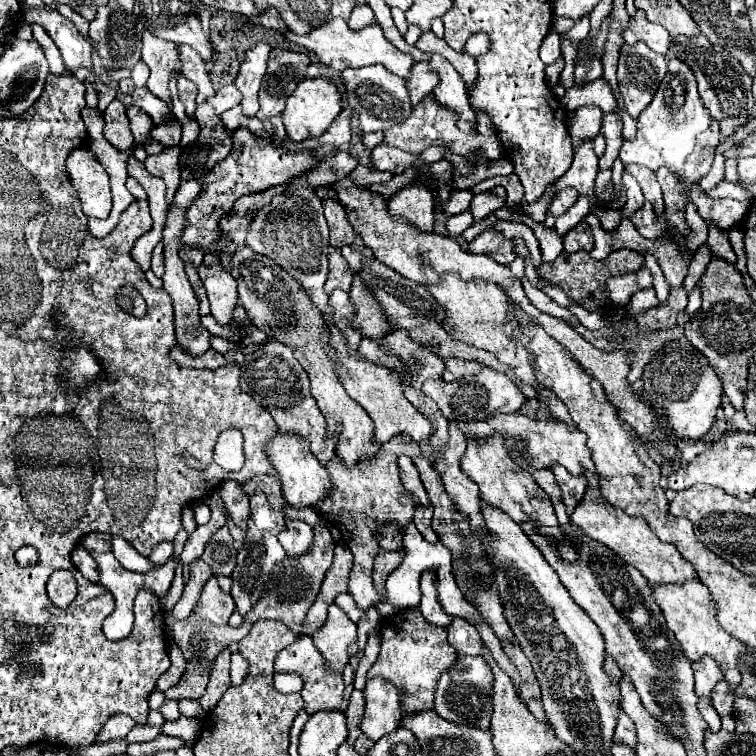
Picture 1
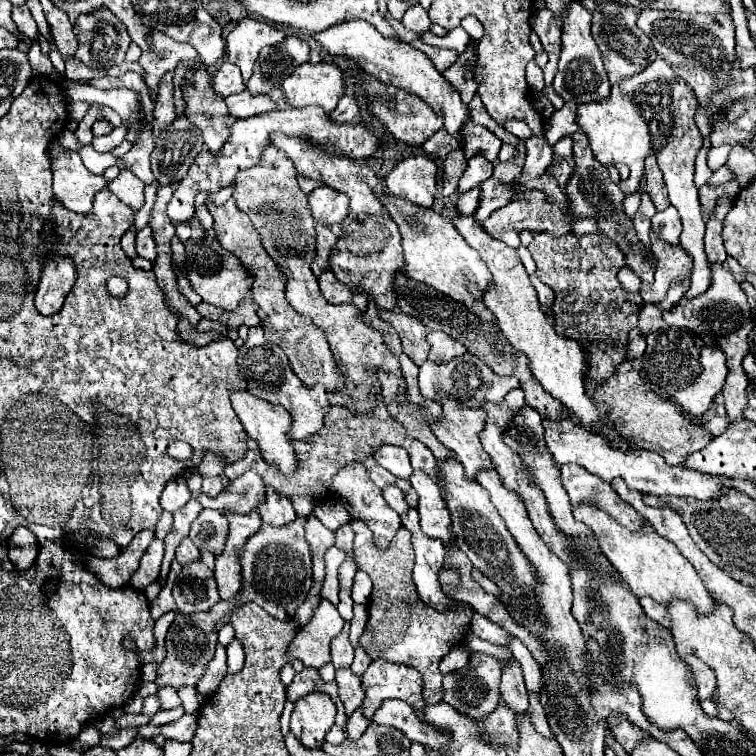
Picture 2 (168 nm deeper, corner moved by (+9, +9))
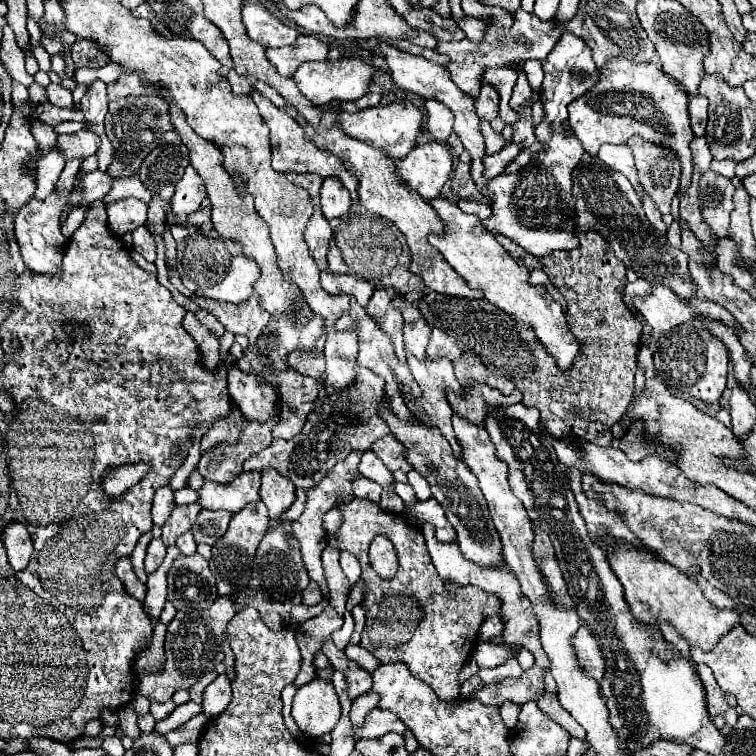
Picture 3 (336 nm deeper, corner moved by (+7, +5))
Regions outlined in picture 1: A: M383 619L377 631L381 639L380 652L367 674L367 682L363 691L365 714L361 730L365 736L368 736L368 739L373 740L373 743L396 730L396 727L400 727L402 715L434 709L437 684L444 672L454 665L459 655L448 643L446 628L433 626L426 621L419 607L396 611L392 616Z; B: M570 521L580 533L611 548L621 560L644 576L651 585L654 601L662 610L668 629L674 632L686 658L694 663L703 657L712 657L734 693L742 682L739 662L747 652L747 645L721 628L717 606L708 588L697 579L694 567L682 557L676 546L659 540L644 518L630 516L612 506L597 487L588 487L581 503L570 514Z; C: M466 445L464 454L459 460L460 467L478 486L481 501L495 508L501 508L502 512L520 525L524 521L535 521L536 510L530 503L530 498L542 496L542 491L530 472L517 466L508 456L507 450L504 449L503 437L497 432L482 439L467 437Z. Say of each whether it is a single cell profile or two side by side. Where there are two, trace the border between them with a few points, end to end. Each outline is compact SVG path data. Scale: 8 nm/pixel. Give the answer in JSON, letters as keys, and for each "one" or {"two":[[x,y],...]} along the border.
{"A":{"two":[[367,679],[379,676],[391,681],[399,690],[403,714]]},"B":{"two":[[696,579],[688,579],[683,584],[666,583],[651,587]]},"C":"one"}

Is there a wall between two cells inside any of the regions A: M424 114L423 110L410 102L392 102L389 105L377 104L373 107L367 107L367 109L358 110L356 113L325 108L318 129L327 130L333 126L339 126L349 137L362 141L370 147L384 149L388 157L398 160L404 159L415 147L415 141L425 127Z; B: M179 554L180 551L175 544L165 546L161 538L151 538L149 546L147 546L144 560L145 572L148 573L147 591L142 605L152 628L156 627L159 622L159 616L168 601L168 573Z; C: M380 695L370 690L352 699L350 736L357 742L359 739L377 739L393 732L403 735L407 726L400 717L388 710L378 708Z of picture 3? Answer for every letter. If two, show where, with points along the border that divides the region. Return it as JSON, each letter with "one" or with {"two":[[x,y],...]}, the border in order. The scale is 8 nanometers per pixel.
{"A":"one","B":{"two":[[166,546],[162,562],[153,572],[148,573]]},"C":{"two":[[377,707],[375,706],[364,717],[361,726],[352,728]]}}

